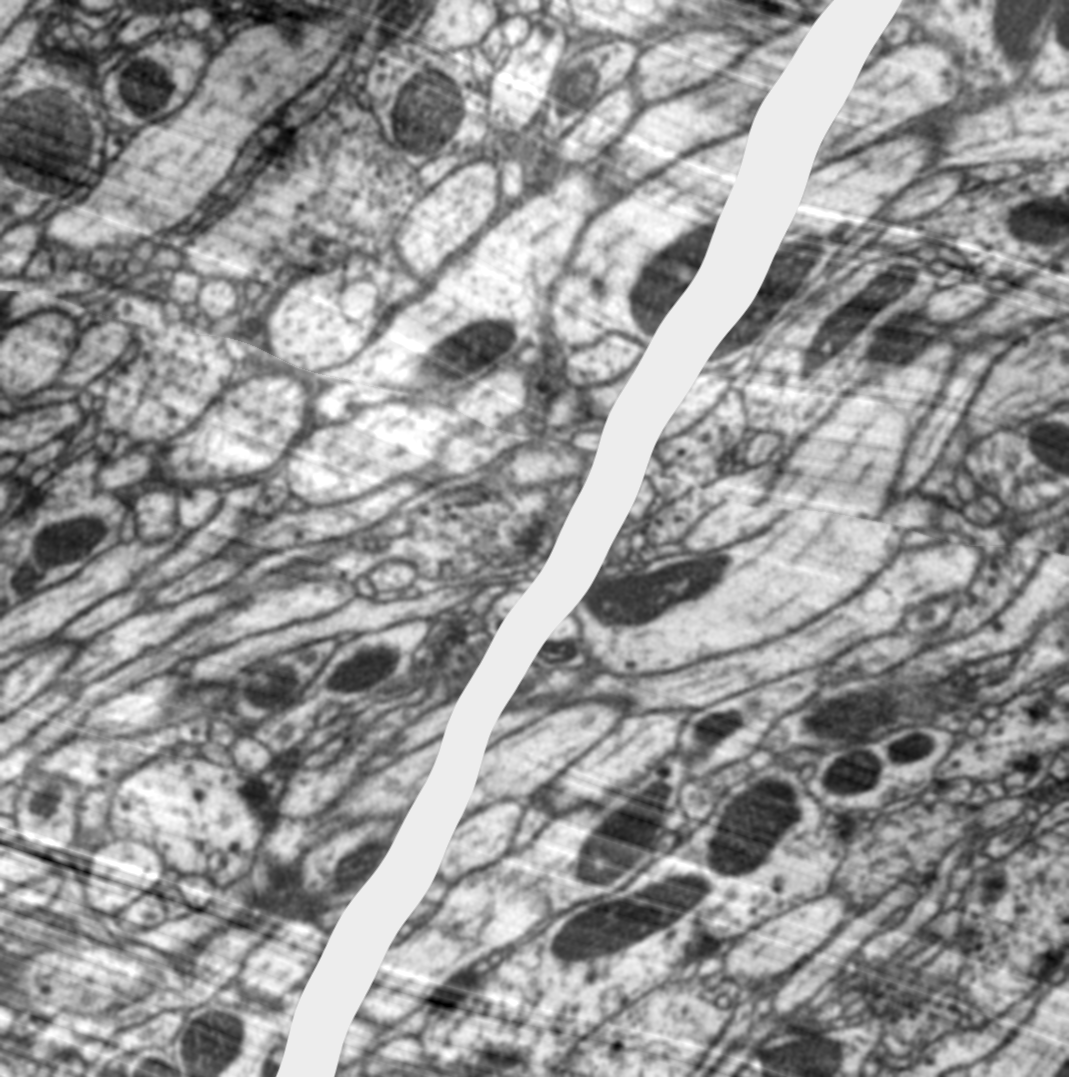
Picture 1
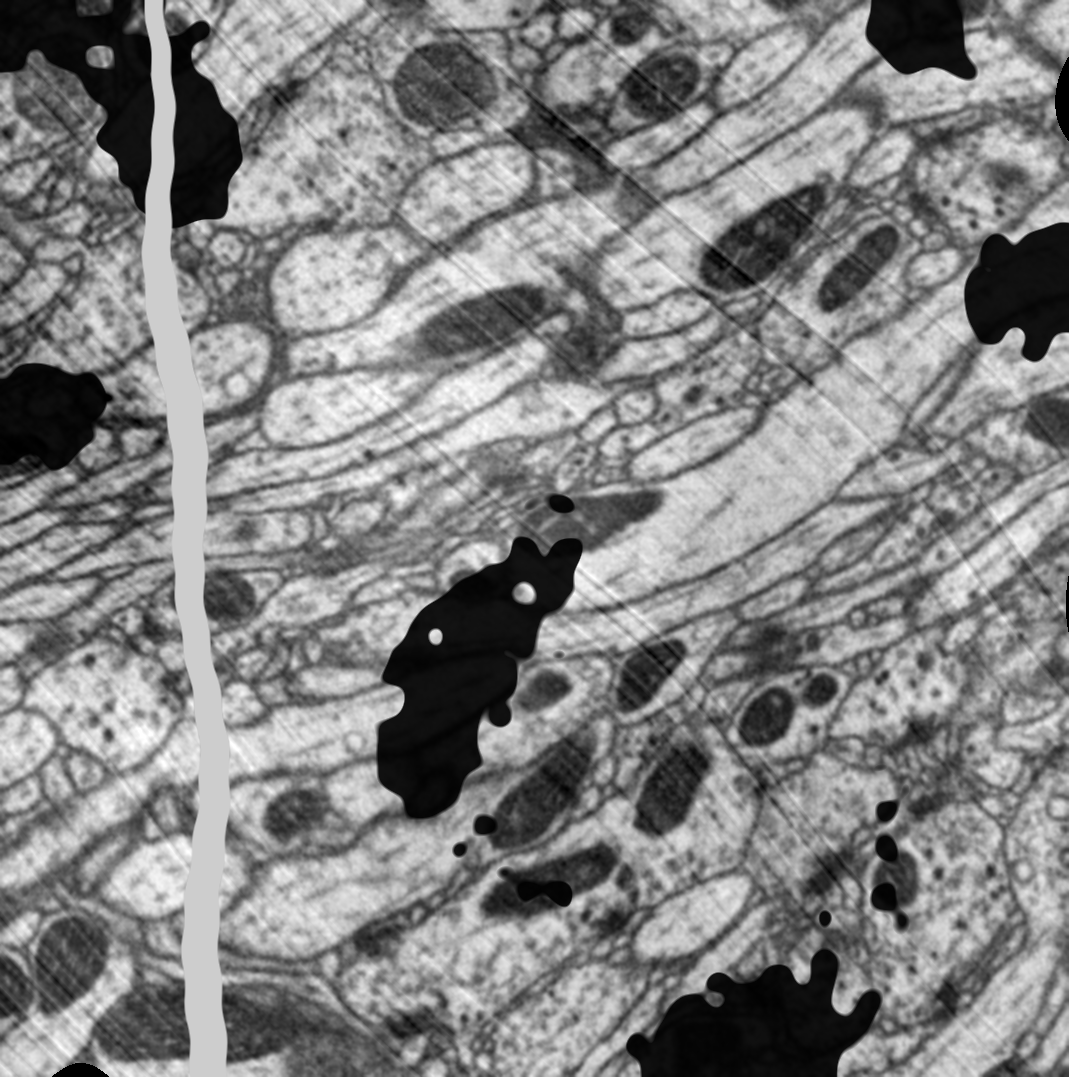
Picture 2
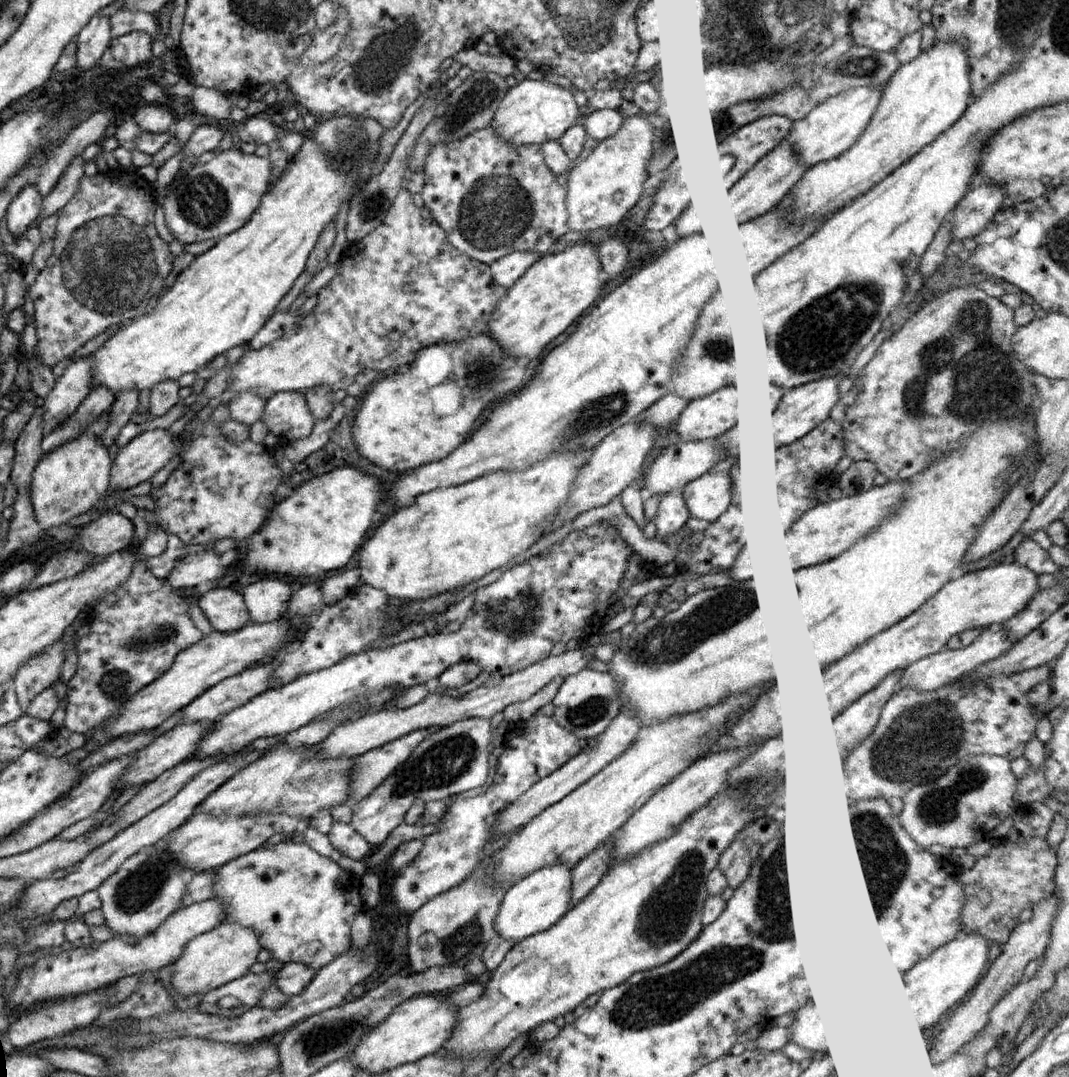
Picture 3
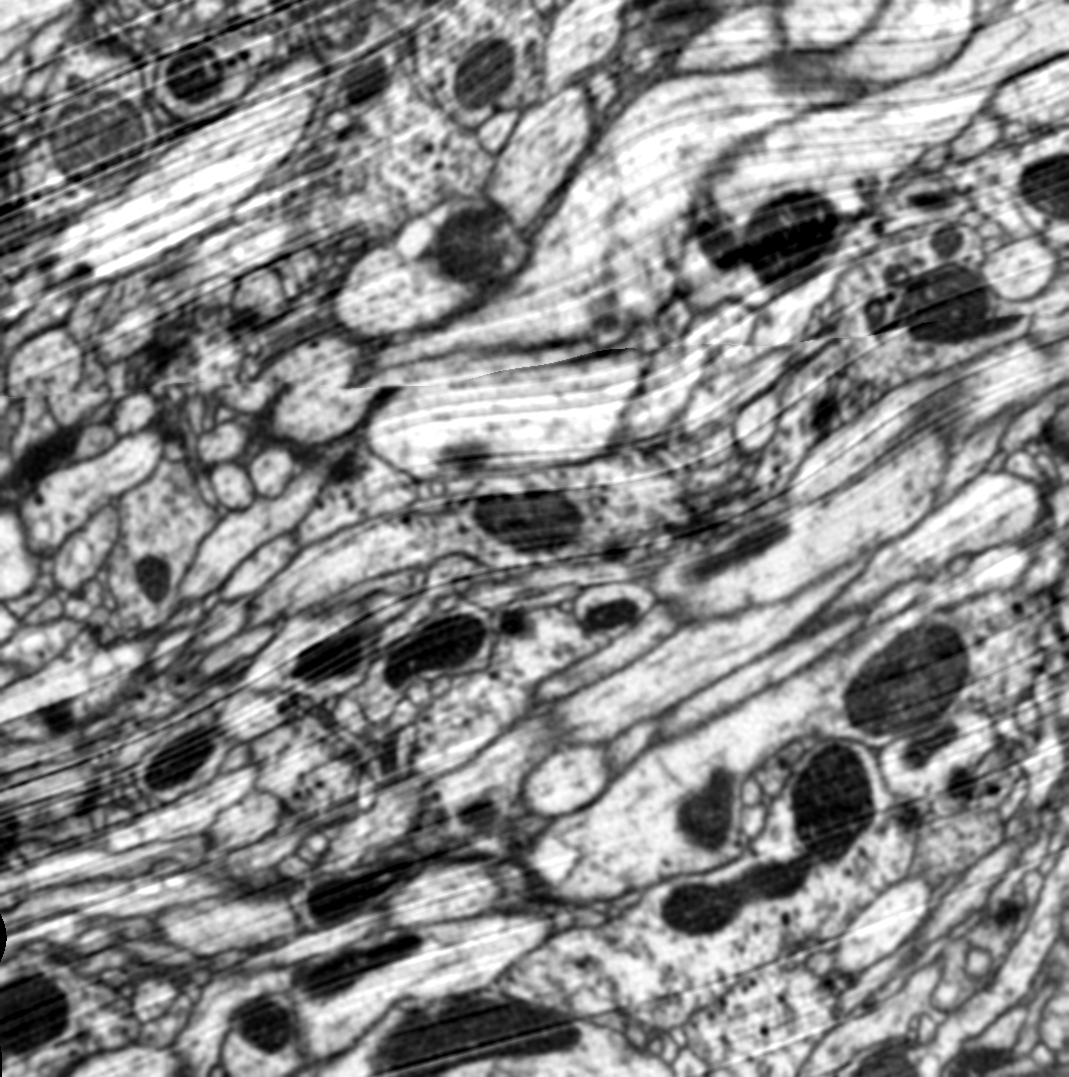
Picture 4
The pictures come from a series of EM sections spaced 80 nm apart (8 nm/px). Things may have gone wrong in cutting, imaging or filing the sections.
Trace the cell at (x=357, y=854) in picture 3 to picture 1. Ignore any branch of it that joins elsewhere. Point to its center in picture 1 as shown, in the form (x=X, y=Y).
(x=252, y=758)

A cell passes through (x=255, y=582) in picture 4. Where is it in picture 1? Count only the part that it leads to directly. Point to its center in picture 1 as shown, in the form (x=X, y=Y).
(x=114, y=610)

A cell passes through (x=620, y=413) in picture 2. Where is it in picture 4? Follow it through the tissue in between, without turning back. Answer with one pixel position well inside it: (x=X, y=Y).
(x=756, y=426)

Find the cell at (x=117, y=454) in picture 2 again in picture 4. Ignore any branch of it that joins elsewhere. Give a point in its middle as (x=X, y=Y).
(x=234, y=488)

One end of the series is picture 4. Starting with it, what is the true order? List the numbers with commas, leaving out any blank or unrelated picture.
4, 3, 1, 2

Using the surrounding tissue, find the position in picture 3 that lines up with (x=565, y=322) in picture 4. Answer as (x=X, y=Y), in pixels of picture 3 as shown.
(x=576, y=420)

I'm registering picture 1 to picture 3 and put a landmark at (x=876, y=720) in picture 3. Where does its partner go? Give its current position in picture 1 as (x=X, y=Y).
(x=811, y=689)

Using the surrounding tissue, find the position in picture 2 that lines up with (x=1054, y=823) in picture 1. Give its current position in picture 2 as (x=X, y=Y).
(x=943, y=809)

